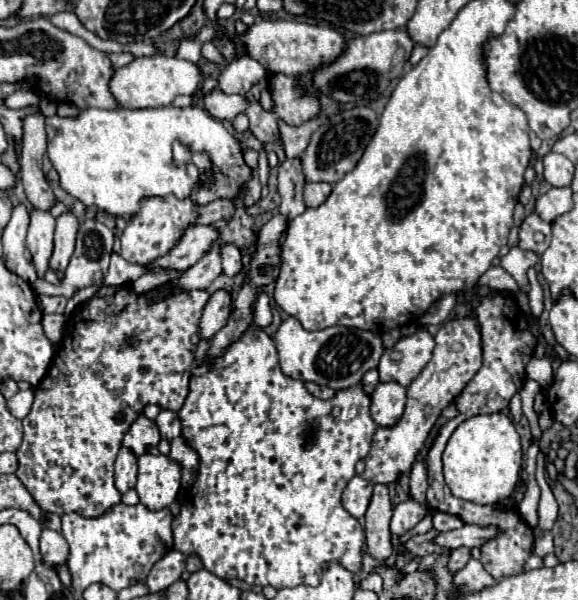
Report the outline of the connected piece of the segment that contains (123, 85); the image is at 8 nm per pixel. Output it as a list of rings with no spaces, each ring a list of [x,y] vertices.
[[[144,56],[124,68],[116,68],[114,78],[110,80],[110,90],[122,108],[160,108],[170,106],[180,94],[194,94],[200,80],[200,68],[188,60],[174,56]]]

